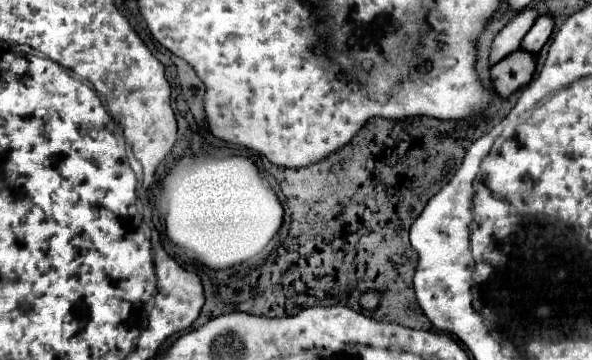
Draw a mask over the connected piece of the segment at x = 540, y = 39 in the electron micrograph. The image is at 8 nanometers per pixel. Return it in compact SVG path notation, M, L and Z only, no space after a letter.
M538 16L534 26L528 30L526 38L522 40L520 48L530 52L530 54L538 54L542 50L542 46L546 44L546 40L550 38L552 28L554 28L554 22L550 16Z

